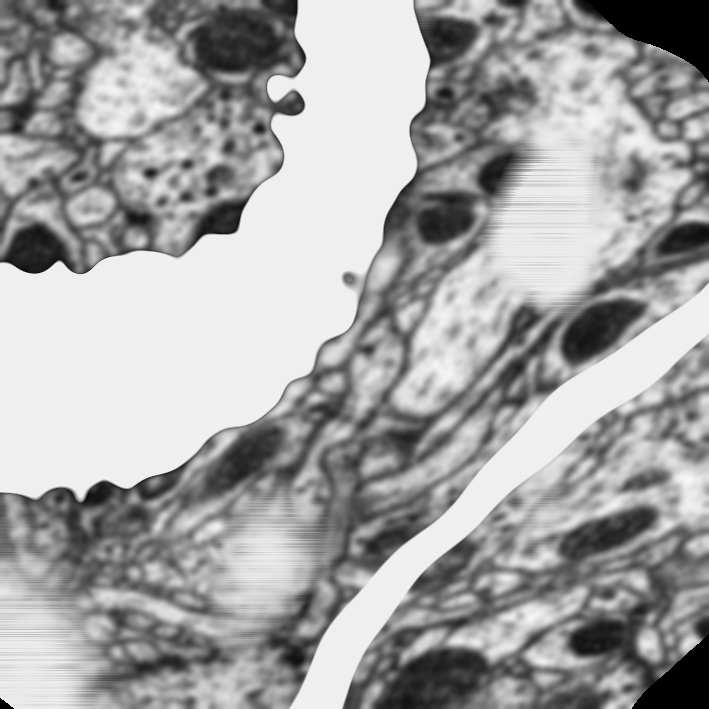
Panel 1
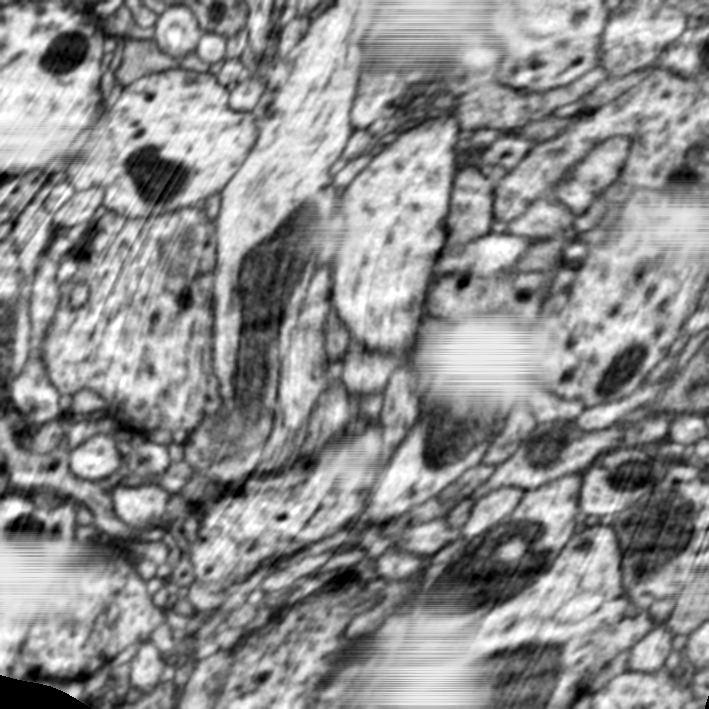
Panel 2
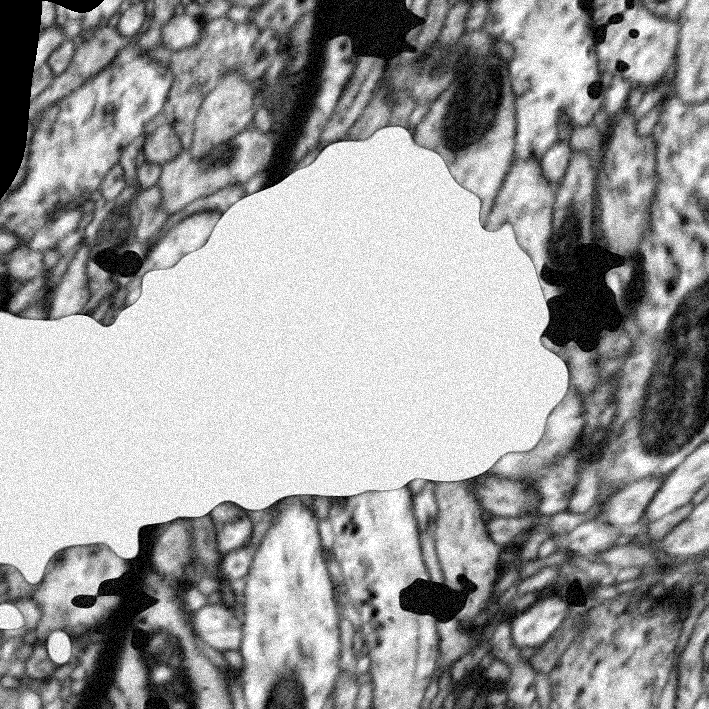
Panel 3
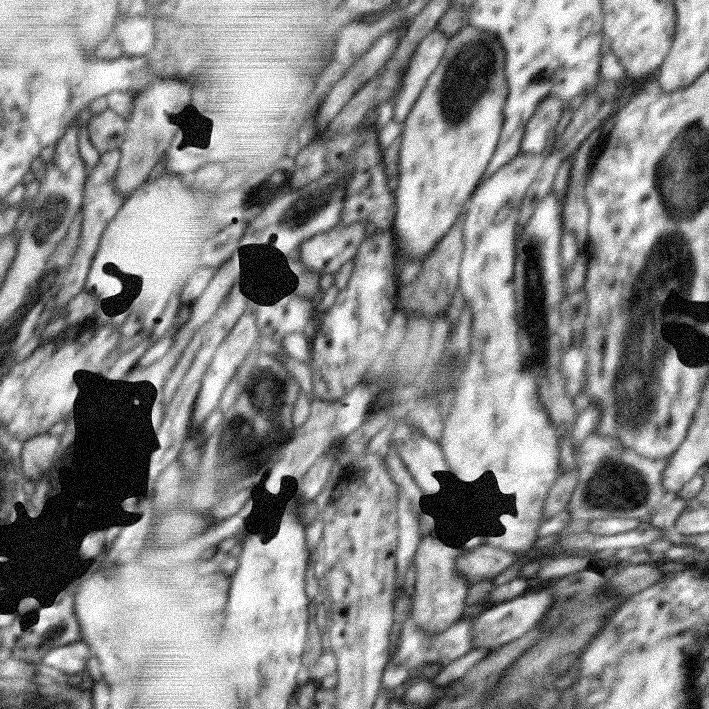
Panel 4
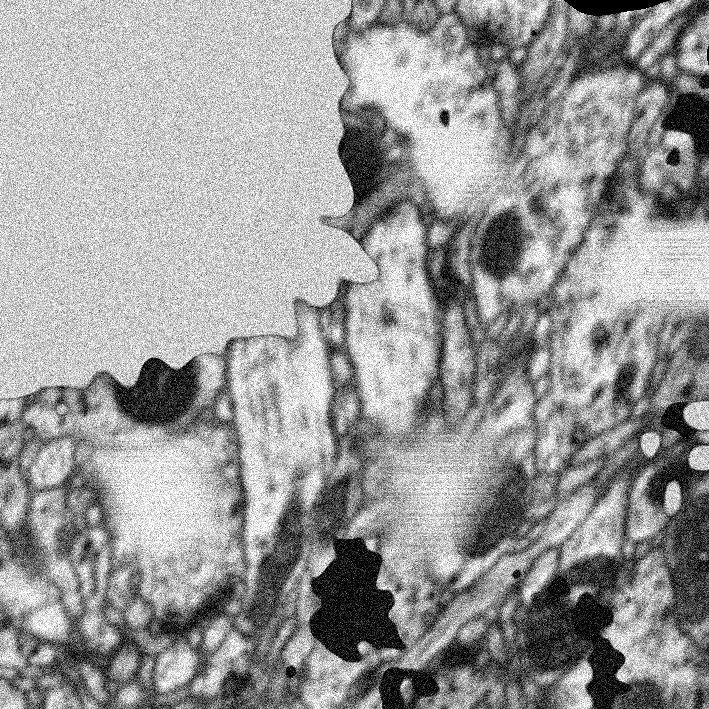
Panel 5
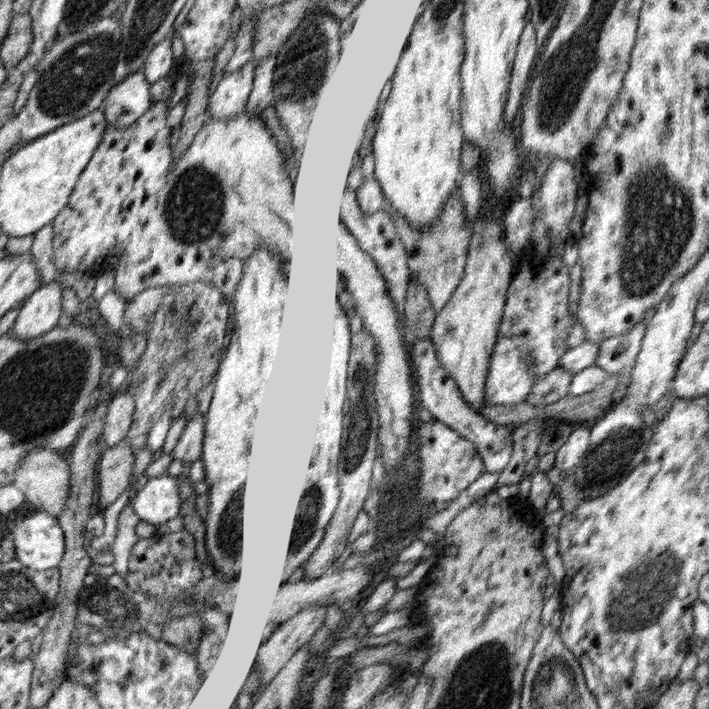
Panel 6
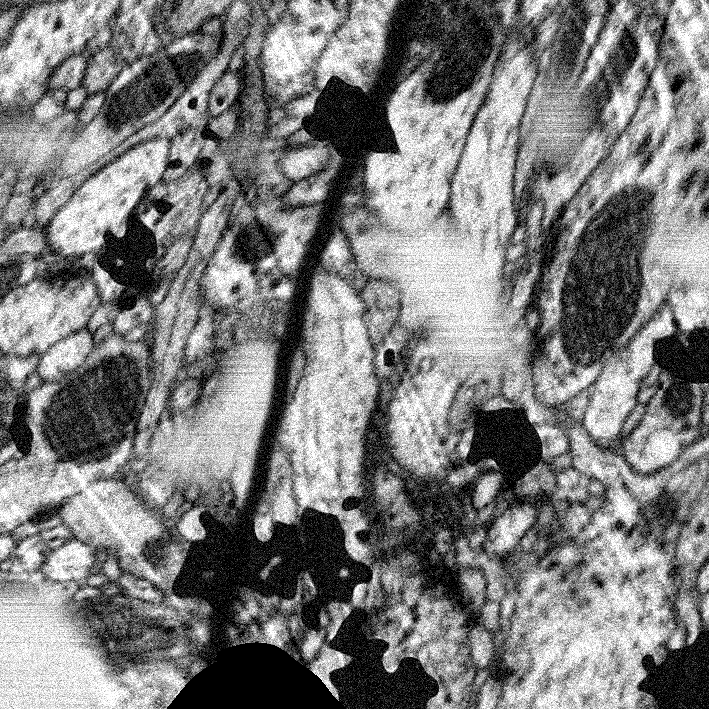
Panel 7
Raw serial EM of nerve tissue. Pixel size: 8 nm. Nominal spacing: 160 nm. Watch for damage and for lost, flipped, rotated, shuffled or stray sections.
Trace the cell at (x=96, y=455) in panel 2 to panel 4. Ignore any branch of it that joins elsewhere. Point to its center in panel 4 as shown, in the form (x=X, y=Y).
(x=208, y=597)

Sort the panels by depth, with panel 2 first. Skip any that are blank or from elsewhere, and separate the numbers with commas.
2, 5, 1, 6, 7, 3, 4

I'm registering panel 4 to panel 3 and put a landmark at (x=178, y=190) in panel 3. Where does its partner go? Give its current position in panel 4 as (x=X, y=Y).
(x=121, y=178)

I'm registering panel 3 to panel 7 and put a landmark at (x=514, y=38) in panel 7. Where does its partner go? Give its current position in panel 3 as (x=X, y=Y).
(x=519, y=114)

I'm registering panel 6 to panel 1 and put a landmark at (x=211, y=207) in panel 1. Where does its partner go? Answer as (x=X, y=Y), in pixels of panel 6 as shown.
(x=138, y=209)

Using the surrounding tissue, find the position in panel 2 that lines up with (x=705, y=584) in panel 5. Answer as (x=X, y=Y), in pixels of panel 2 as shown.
(x=653, y=568)

